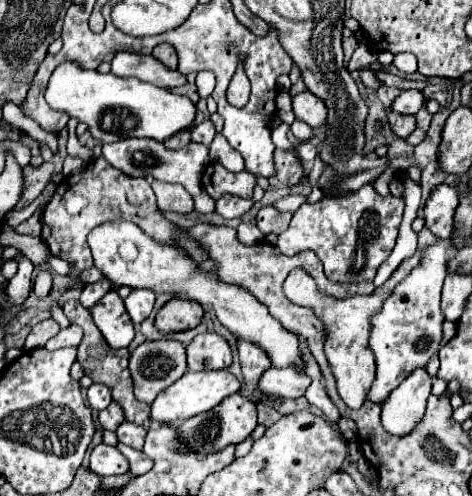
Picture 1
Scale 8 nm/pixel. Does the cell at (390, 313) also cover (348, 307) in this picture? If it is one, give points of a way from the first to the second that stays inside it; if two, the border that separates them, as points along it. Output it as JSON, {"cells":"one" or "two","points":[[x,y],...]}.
{"cells":"two","points":[[371,351],[368,343],[370,319],[383,307],[385,300],[391,295],[395,286],[398,286],[401,280],[404,280],[406,277]]}

